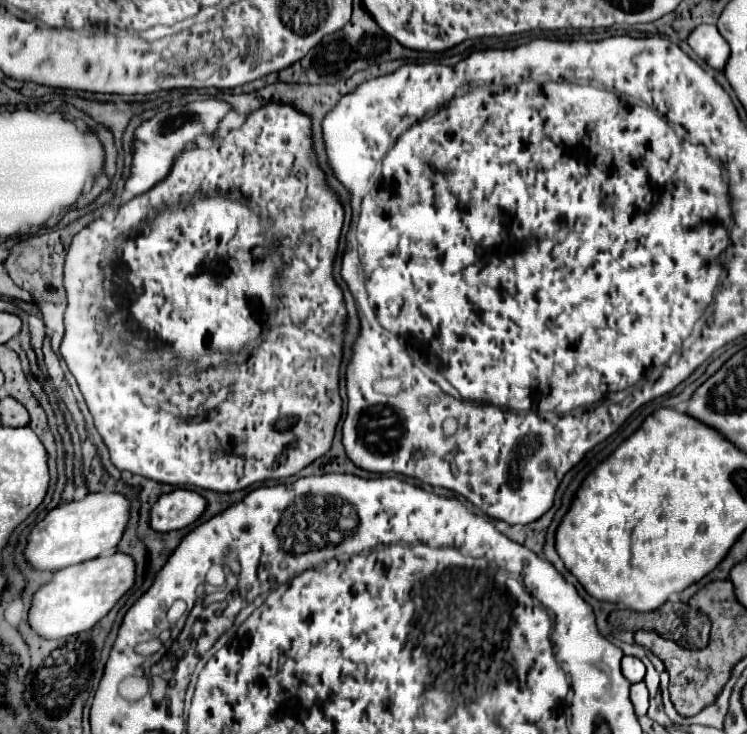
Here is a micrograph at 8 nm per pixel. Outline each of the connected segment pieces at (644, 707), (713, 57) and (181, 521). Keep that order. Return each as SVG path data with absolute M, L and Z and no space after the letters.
M644 681L634 683L634 685L630 687L630 699L632 699L632 703L634 703L636 715L638 715L638 717L640 717L640 715L646 715L646 711L648 711L648 689L646 689Z
M698 25L690 37L688 37L688 45L714 69L724 69L728 55L730 55L730 47L724 41L724 37L718 33L716 25Z
M176 489L168 495L162 495L152 507L150 525L154 531L166 533L174 529L184 529L202 517L208 501L190 489Z

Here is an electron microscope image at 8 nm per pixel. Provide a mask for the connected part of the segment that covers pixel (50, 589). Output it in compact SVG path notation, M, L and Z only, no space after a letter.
M114 553L108 557L90 559L86 563L78 563L66 567L34 595L34 603L30 609L30 627L44 639L60 639L80 631L92 629L108 611L134 587L136 579L136 563L126 553Z

